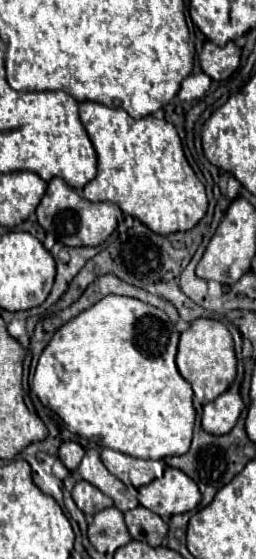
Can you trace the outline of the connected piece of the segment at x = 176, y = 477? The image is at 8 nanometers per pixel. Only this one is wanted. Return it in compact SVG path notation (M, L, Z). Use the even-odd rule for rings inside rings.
M166 467L162 479L154 479L138 489L140 505L158 513L160 517L192 511L198 507L200 499L198 485L186 473L174 467Z

